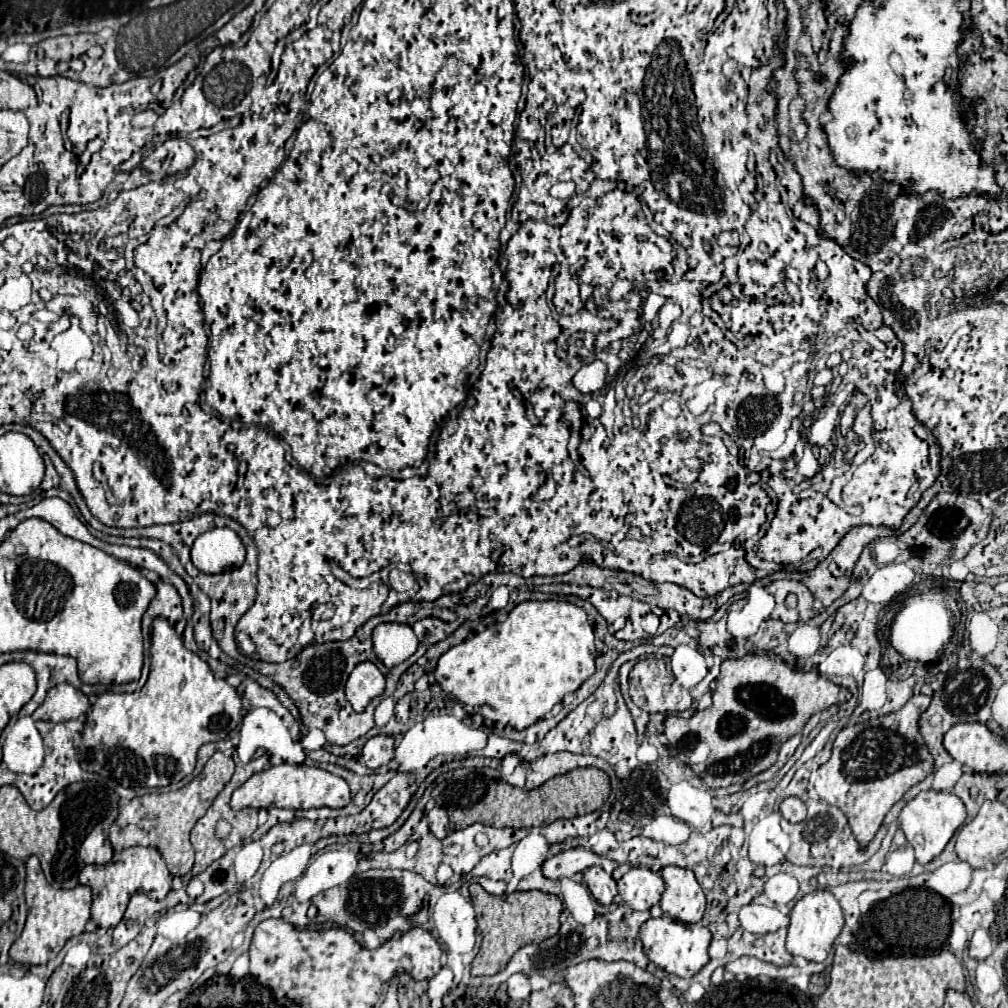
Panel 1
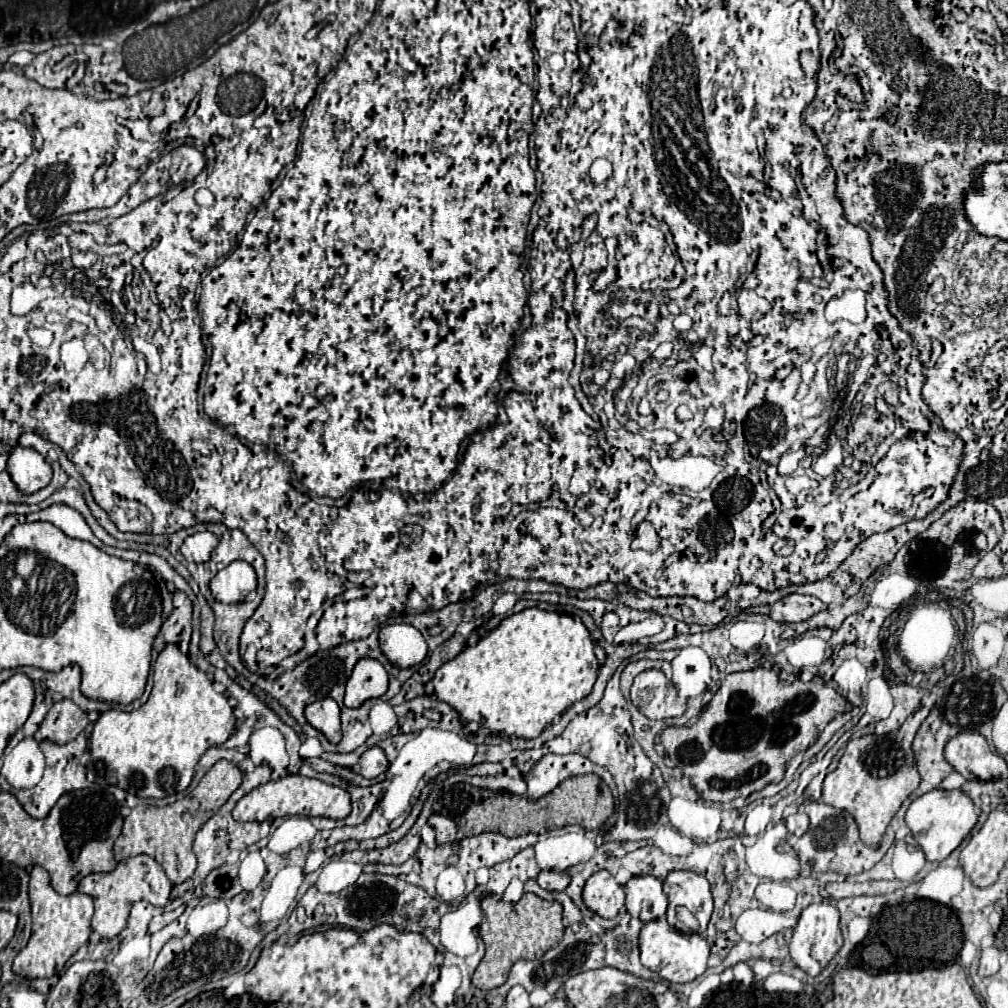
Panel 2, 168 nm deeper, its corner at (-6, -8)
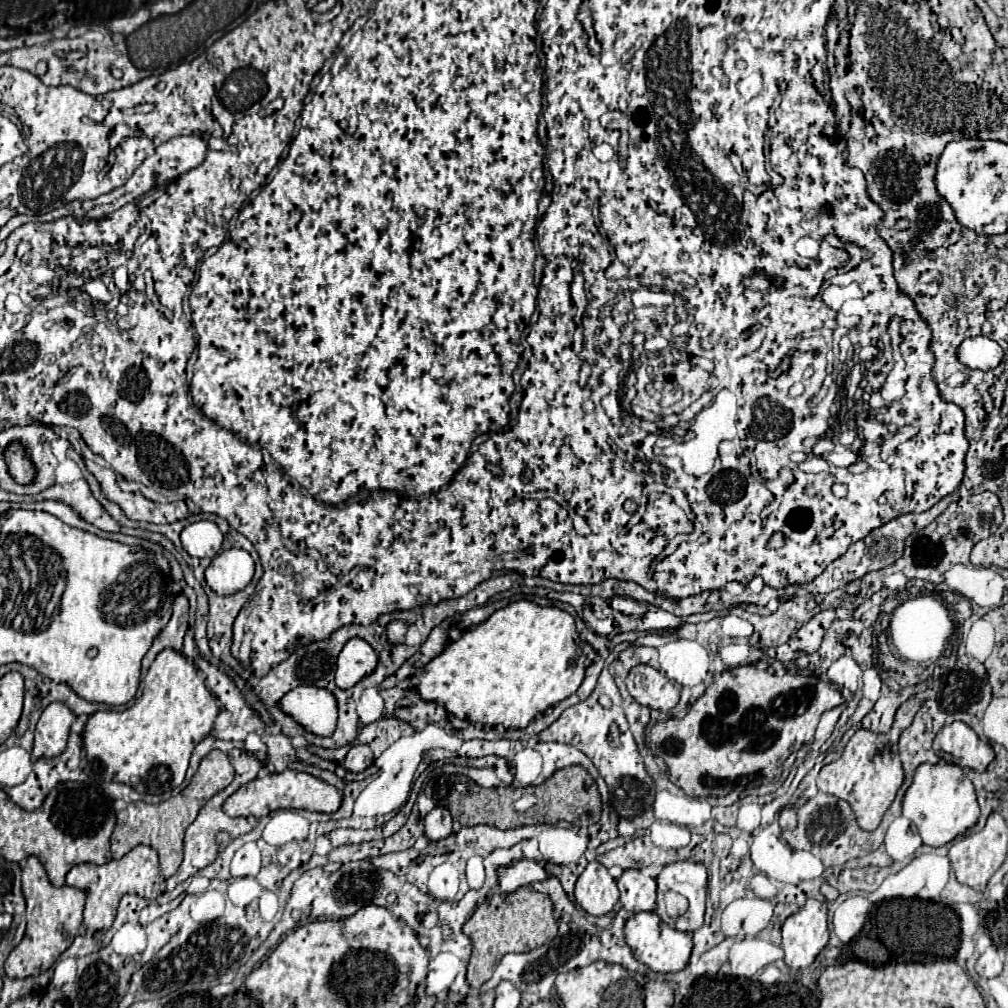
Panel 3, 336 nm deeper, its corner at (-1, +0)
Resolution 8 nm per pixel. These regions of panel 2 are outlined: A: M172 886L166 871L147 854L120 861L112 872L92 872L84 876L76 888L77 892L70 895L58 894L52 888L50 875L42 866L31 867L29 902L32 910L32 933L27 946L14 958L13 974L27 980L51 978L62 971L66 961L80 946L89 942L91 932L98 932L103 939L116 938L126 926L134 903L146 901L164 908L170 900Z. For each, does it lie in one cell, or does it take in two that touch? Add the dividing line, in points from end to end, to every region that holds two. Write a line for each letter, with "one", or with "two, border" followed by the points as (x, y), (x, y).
A: two, border (77, 892), (86, 893), (93, 902), (93, 913), (90, 919), (90, 927), (93, 931)

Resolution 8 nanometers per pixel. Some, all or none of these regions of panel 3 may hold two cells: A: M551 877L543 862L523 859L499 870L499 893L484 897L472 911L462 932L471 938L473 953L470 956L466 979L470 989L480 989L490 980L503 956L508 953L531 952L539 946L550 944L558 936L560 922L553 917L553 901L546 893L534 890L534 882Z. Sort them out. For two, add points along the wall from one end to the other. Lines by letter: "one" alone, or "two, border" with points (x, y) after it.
A: two, border (530, 886), (521, 885), (508, 893), (499, 893)

